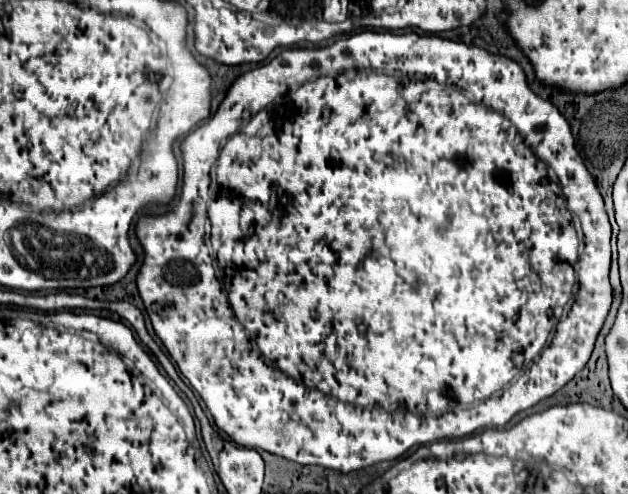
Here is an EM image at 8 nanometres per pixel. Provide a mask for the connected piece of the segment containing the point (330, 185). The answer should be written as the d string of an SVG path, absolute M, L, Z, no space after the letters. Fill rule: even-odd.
M362 31L362 33L354 33L354 35L350 35L350 37L346 37L346 39L338 39L338 41L336 41L336 43L332 43L332 45L326 45L326 47L318 47L318 49L284 49L284 51L282 51L282 53L278 53L278 55L276 55L276 57L274 57L274 59L272 59L272 61L268 61L268 63L264 63L264 65L260 65L260 67L262 67L262 69L252 69L252 71L246 71L246 73L244 73L244 75L240 75L240 77L238 77L238 79L236 79L236 81L234 81L234 83L232 83L232 87L230 87L230 89L228 89L228 93L226 93L226 97L224 97L224 101L222 101L222 103L220 103L220 107L218 107L218 109L216 109L216 113L214 113L214 115L212 115L212 117L210 117L210 119L206 119L206 121L204 121L204 123L202 123L202 125L200 125L200 127L198 127L198 129L196 129L196 131L192 131L192 133L188 133L188 135L186 135L186 137L184 137L184 141L182 141L182 145L180 145L180 149L182 149L182 161L184 161L184 175L182 175L182 193L180 193L180 197L178 197L178 199L176 199L176 201L172 201L172 203L170 203L170 205L168 205L168 206L166 206L166 207L165 207L165 208L164 208L164 209L162 209L162 211L161 211L161 212L159 212L159 210L155 210L155 211L154 211L154 212L153 212L153 213L151 213L151 214L148 214L148 215L144 215L144 216L142 216L142 217L141 217L141 218L140 218L140 219L139 219L139 220L138 220L138 223L136 223L136 237L138 237L138 241L140 241L140 245L142 245L142 251L144 251L144 261L142 261L142 267L140 267L140 271L138 271L138 277L136 277L136 285L138 285L138 293L140 293L140 297L142 297L142 301L144 301L144 307L146 307L146 313L148 313L148 317L150 317L150 321L152 321L152 327L154 327L154 333L156 333L156 335L158 335L158 337L160 337L160 341L162 341L162 345L164 345L164 347L166 347L166 349L168 349L168 353L170 353L170 357L172 357L172 359L174 359L174 361L176 361L176 365L178 365L178 369L180 369L180 373L182 373L182 375L184 375L184 377L186 377L186 379L188 379L188 381L190 381L190 385L192 385L192 387L194 387L194 389L196 389L196 391L198 391L198 395L200 395L200 397L202 397L202 399L204 399L204 403L206 403L206 407L208 407L208 411L210 411L210 415L212 415L212 417L214 417L214 423L216 423L216 427L218 427L218 429L220 429L220 431L224 431L224 433L226 433L226 435L228 435L228 437L230 437L230 439L232 439L232 441L234 441L234 443L236 443L236 445L242 445L242 447L252 447L252 449L264 449L264 451L268 451L268 453L274 453L274 455L278 455L278 457L284 457L284 459L290 459L290 461L296 461L296 463L300 463L300 465L322 465L322 467L328 467L328 469L338 469L338 471L342 471L342 473L350 473L350 471L358 471L358 469L364 469L364 467L370 467L370 465L374 465L374 463L380 463L380 461L394 461L394 459L398 459L398 457L402 457L402 455L404 455L404 453L408 453L408 451L410 451L410 449L412 449L412 447L420 447L420 445L426 445L426 443L432 443L432 441L438 441L438 439L460 439L460 437L466 437L466 436L470 436L470 435L472 435L472 434L474 434L474 433L477 433L477 432L481 432L481 431L482 431L482 430L484 430L484 429L492 429L492 428L498 428L498 429L502 429L502 428L504 428L504 426L505 426L505 425L507 425L507 424L508 424L508 423L509 423L509 421L510 421L510 419L512 419L512 417L514 417L514 415L516 415L516 413L520 413L520 411L526 411L526 409L530 409L530 407L534 407L534 405L536 405L536 403L540 403L540 401L542 401L542 399L546 399L546 397L552 397L552 395L554 395L554 393L556 393L556 391L560 391L560 389L562 389L562 387L564 387L564 385L566 385L566 383L568 383L568 381L572 381L572 379L574 379L574 375L576 375L576 373L580 373L580 371L582 371L582 369L584 369L584 365L586 365L586 363L588 363L588 359L590 359L590 353L592 353L592 349L594 349L594 343L596 343L596 337L598 337L598 333L600 333L600 329L602 329L602 325L604 325L604 321L606 321L606 317L608 317L608 311L610 311L610 305L612 305L612 289L610 289L610 281L608 281L608 273L610 273L610 255L612 255L612 251L610 251L610 237L612 237L612 225L610 225L610 219L608 219L608 213L606 213L606 207L604 207L604 199L602 199L602 195L600 195L600 191L598 191L598 187L596 187L596 181L594 181L594 179L592 179L592 175L590 175L590 171L588 171L588 169L586 169L586 165L584 165L584 159L582 159L582 157L580 157L580 153L578 153L578 149L576 149L576 145L574 145L574 137L572 137L572 131L570 131L570 125L568 125L568 121L566 121L566 119L564 119L564 115L562 115L562 113L560 113L560 111L558 111L558 107L556 107L556 105L552 105L552 103L550 103L550 101L546 101L546 99L542 99L542 97L538 97L538 95L536 95L536 93L534 93L534 91L532 91L532 89L530 89L530 85L528 85L528 79L526 79L526 75L524 75L524 71L522 71L522 67L520 67L520 65L518 65L518 63L516 63L516 61L512 61L512 59L510 59L510 57L504 57L504 55L494 55L494 53L488 53L488 51L486 51L486 49L480 49L480 47L466 47L466 45L464 45L464 43L458 43L458 41L450 41L450 39L442 39L442 37L436 37L436 35L420 35L420 33L414 33L414 31L410 31L410 33L390 33L390 31ZM546 165L550 165L550 167L552 167L552 169L554 169L554 171L556 171L556 175L550 175L550 167L546 167ZM212 180L216 180L216 183L217 183L217 184L218 184L218 190L217 190L217 192L214 192L214 193L212 193L212 188L211 188L211 187L210 187L210 185L211 185L211 181L212 181ZM211 201L212 201L212 217L210 217L210 221L212 221L212 251L214 251L214 255L210 255L210 251L208 251L208 247L206 247L206 245L204 245L204 239L200 239L200 235L198 235L198 233L194 233L194 229L192 229L192 227L190 227L190 225L192 225L192 221L206 221L206 222L207 222L207 221L208 221L208 215L207 215L207 211L208 211L208 207L209 207L209 204L210 204L210 202L211 202ZM214 265L216 265L216 271L220 271L220 279L222 279L222 281L224 281L224 291L226 291L226 293L224 293L224 291L222 291L222 285L220 285L220 279L218 279L218 275L216 275L216 271L214 271ZM576 285L578 285L578 305L572 305L572 301L574 301L574 289L576 289Z

